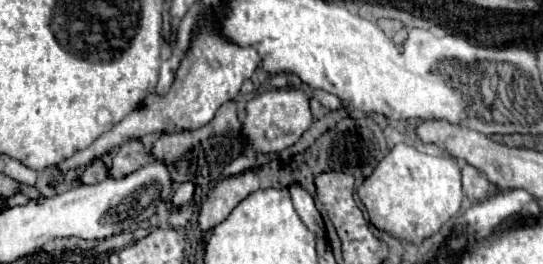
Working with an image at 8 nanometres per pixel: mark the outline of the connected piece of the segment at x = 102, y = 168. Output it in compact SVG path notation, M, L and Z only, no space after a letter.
M94 159L78 177L76 181L82 183L82 185L94 185L94 183L100 183L108 177L108 169L106 165L102 163L102 159Z

